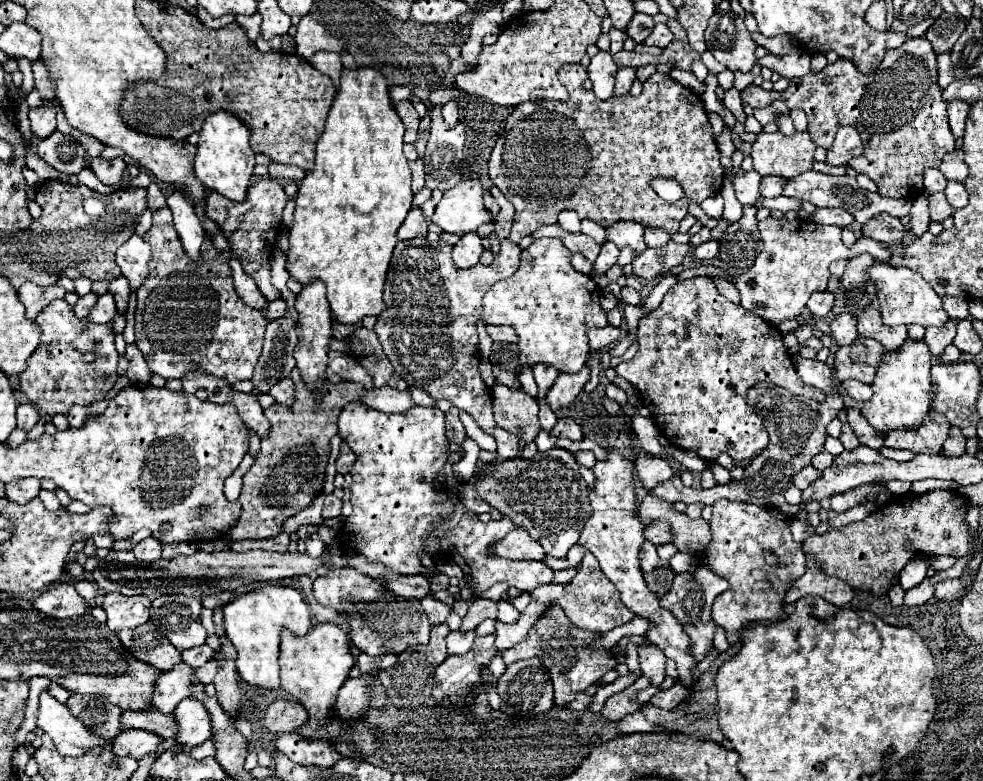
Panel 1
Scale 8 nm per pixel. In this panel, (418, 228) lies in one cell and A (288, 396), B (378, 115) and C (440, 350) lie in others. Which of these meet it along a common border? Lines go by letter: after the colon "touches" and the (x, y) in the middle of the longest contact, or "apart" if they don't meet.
A: apart
B: touches (402, 223)
C: touches (412, 237)

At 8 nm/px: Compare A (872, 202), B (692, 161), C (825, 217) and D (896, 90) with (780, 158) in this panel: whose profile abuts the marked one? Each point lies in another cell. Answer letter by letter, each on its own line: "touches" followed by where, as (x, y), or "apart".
A: touches (800, 173)
B: apart
C: apart
D: touches (810, 138)

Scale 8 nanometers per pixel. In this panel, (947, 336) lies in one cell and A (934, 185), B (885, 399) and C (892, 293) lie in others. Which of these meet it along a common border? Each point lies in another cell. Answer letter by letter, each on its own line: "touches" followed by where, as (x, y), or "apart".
A: apart
B: touches (929, 350)
C: touches (938, 327)

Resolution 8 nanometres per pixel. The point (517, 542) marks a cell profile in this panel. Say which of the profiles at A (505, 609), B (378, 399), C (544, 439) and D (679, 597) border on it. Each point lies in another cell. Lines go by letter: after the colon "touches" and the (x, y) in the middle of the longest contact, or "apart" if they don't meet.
A: apart
B: apart
C: apart
D: apart

